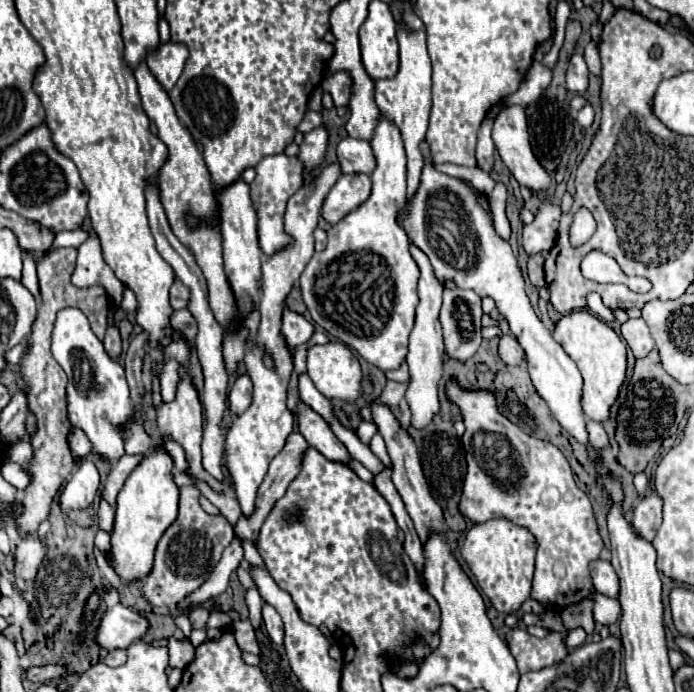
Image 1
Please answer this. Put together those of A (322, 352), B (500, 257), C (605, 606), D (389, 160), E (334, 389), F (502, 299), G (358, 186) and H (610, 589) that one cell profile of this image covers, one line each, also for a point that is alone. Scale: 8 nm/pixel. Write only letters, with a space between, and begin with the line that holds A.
A E
B F
C
D
G
H

